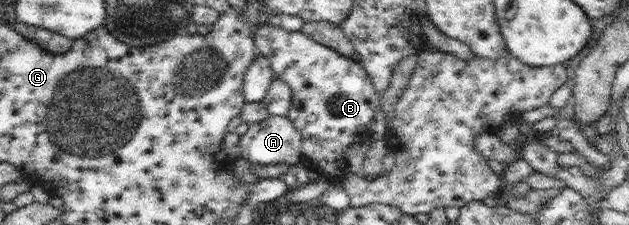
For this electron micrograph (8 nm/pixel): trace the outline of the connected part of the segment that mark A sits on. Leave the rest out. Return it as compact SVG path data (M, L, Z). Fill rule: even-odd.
M269 115L267 119L252 123L240 136L240 156L256 164L297 164L304 161L301 134L294 128L288 115Z

